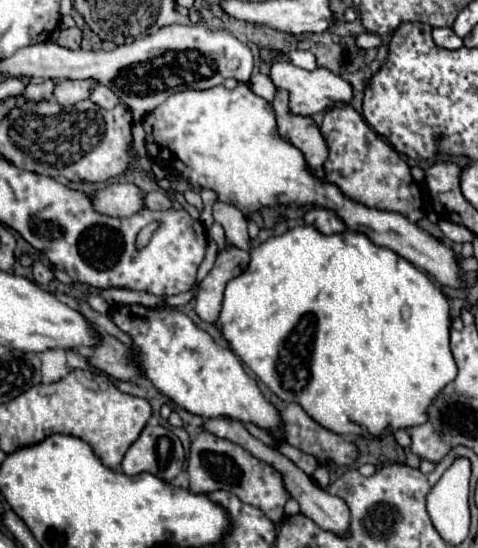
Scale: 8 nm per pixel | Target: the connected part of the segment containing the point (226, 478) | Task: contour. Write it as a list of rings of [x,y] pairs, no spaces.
[[[203,430],[203,432],[199,432],[199,436],[191,444],[187,470],[189,470],[191,492],[215,492],[215,490],[233,492],[245,504],[251,504],[251,506],[257,506],[259,510],[263,510],[265,516],[275,526],[279,526],[279,522],[285,516],[283,506],[291,496],[283,484],[281,472],[275,470],[271,464],[249,454],[239,444],[233,444],[229,440],[221,440],[221,438]]]

